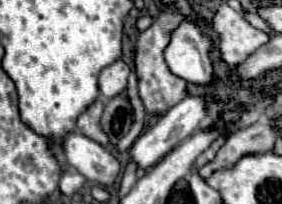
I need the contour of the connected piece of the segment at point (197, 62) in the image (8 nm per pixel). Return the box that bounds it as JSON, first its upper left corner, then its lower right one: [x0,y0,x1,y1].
[164,22,212,84]

